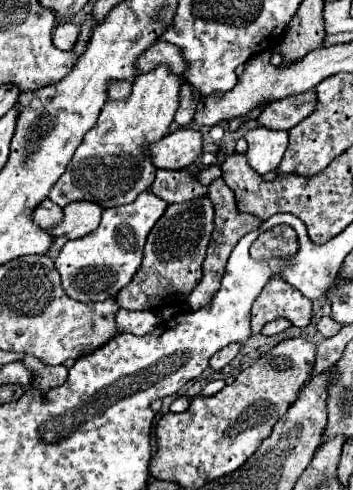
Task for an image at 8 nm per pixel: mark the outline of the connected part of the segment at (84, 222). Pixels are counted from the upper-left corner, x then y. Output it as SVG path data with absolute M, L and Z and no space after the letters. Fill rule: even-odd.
M70 202L64 208L64 218L60 226L48 228L48 232L54 238L56 236L66 236L68 240L82 238L84 234L96 230L96 226L100 224L100 214L102 214L102 208L92 202Z

